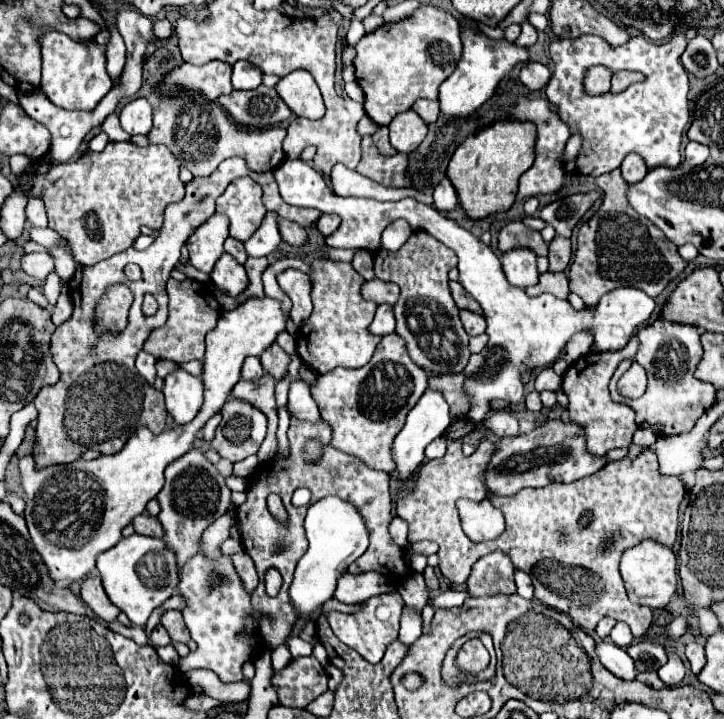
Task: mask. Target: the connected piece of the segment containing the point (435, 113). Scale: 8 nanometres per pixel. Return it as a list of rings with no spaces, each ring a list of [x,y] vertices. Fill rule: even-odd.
[[[417,100],[413,104],[413,110],[427,122],[435,122],[439,118],[439,102],[437,100]]]

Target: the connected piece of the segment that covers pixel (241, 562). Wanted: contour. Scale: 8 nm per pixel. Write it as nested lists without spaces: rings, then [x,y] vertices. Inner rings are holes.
[[[241,550],[241,552],[233,554],[231,560],[233,560],[233,566],[235,566],[239,578],[243,578],[243,588],[247,590],[247,594],[251,594],[257,586],[257,572],[251,562],[251,556],[245,550]]]

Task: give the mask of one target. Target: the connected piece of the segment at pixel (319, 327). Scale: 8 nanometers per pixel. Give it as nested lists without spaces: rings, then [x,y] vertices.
[[[313,258],[311,266],[311,298],[313,312],[305,324],[299,326],[297,332],[305,330],[305,344],[299,344],[297,334],[297,352],[305,364],[309,364],[315,372],[327,374],[337,366],[343,368],[361,368],[367,360],[371,360],[373,350],[379,344],[379,336],[367,334],[367,326],[375,316],[375,302],[367,302],[361,296],[361,286],[365,278],[353,270],[349,262],[335,262],[327,258]]]

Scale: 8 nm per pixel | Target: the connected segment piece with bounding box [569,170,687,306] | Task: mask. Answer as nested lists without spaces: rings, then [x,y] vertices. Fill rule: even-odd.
[[[613,170],[595,178],[595,184],[603,190],[605,198],[601,208],[579,228],[577,252],[569,268],[569,290],[579,294],[585,306],[597,304],[603,294],[621,286],[633,286],[645,290],[651,298],[657,298],[667,284],[687,268],[677,246],[671,244],[651,220],[639,216],[627,204],[625,188],[611,180],[623,180],[621,172]]]

